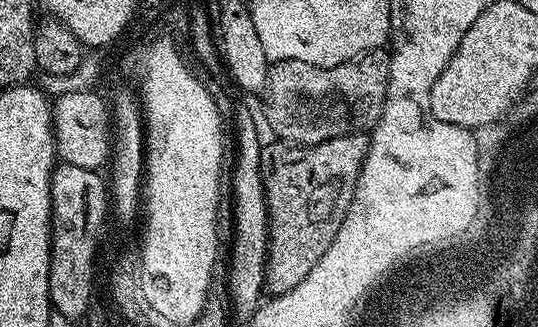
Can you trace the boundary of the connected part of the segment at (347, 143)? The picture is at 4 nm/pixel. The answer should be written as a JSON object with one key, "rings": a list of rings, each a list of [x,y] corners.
{"rings":[[[364,134],[344,135],[322,143],[294,145],[284,141],[266,142],[261,149],[261,180],[269,214],[269,252],[265,258],[265,291],[282,295],[327,253],[355,193],[357,178],[369,148]]]}

